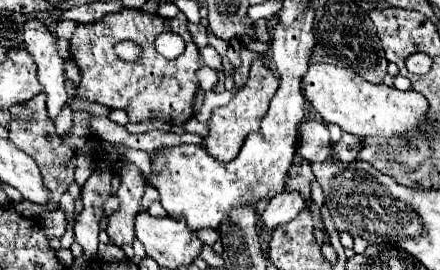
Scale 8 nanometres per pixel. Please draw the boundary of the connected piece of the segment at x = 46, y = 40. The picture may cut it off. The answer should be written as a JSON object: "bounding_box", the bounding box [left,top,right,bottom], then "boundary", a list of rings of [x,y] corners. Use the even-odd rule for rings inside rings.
{"bounding_box":[23,18,69,120],"boundary":[[[29,18],[23,26],[23,44],[37,64],[37,78],[47,94],[47,114],[53,120],[61,114],[69,98],[65,92],[65,70],[63,60],[57,54],[55,36],[39,18]]]}

